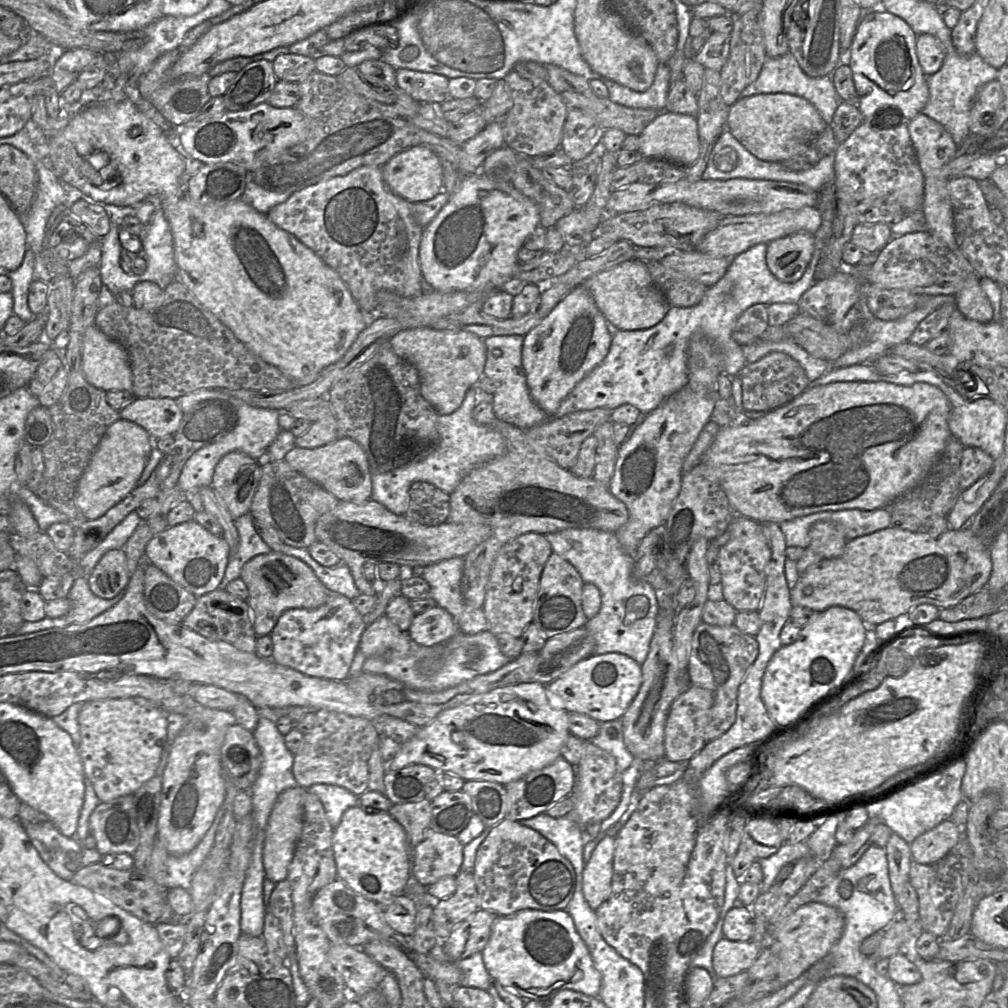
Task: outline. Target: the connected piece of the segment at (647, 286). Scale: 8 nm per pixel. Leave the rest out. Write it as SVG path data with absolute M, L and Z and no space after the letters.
M631 259L587 279L585 286L613 330L644 330L662 321L671 305L652 280L647 262Z

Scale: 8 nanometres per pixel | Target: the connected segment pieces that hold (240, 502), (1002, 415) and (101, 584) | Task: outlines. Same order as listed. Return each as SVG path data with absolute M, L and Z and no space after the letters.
M230 452L217 463L211 486L233 520L249 513L260 477L257 461L242 452Z
M920 370L902 378L891 378L891 380L889 380L889 383L897 385L911 385L918 382L936 386L948 398L951 406L948 425L953 437L956 437L965 447L982 449L994 460L1001 457L1004 452L1005 429L1007 423L1007 415L1002 406L988 397L969 400L960 395L954 388L946 384L932 371Z
M123 549L106 552L88 575L88 585L98 597L112 599L128 585L126 554Z

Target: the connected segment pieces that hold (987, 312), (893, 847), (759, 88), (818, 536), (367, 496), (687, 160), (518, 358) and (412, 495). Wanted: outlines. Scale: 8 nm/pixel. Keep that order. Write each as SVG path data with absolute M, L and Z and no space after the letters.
M969 274L956 294L956 308L969 320L988 323L993 320L993 308L981 288L980 277Z
M892 833L885 846L888 872L895 900L903 884L909 880L912 863L910 844L896 833Z
M790 52L777 58L767 56L757 79L741 92L739 98L764 93L788 93L805 98L818 110L831 129L834 113L842 101L834 87L831 76L815 78L807 76Z
M828 521L814 523L809 531L809 538L804 554L796 561L799 576L823 559L841 556L848 542L840 528Z
M343 437L317 448L295 447L285 455L284 460L339 501L364 503L371 499L372 477L369 461L363 448L352 438Z
M661 111L639 135L643 157L664 159L685 166L695 163L700 144L697 118Z
M503 335L484 338L487 348L487 358L484 366L484 376L497 383L497 390L493 394L493 412L504 422L510 423L522 430L547 422L550 418L544 410L532 399L527 386L525 372L522 366L522 345L524 336Z
M416 481L409 488L409 502L404 516L412 522L435 526L447 521L450 497L434 485Z

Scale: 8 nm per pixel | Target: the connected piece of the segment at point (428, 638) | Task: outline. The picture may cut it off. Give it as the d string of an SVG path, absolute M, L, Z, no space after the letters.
M436 606L416 614L407 635L419 646L436 646L449 641L459 632L453 616L444 608Z

